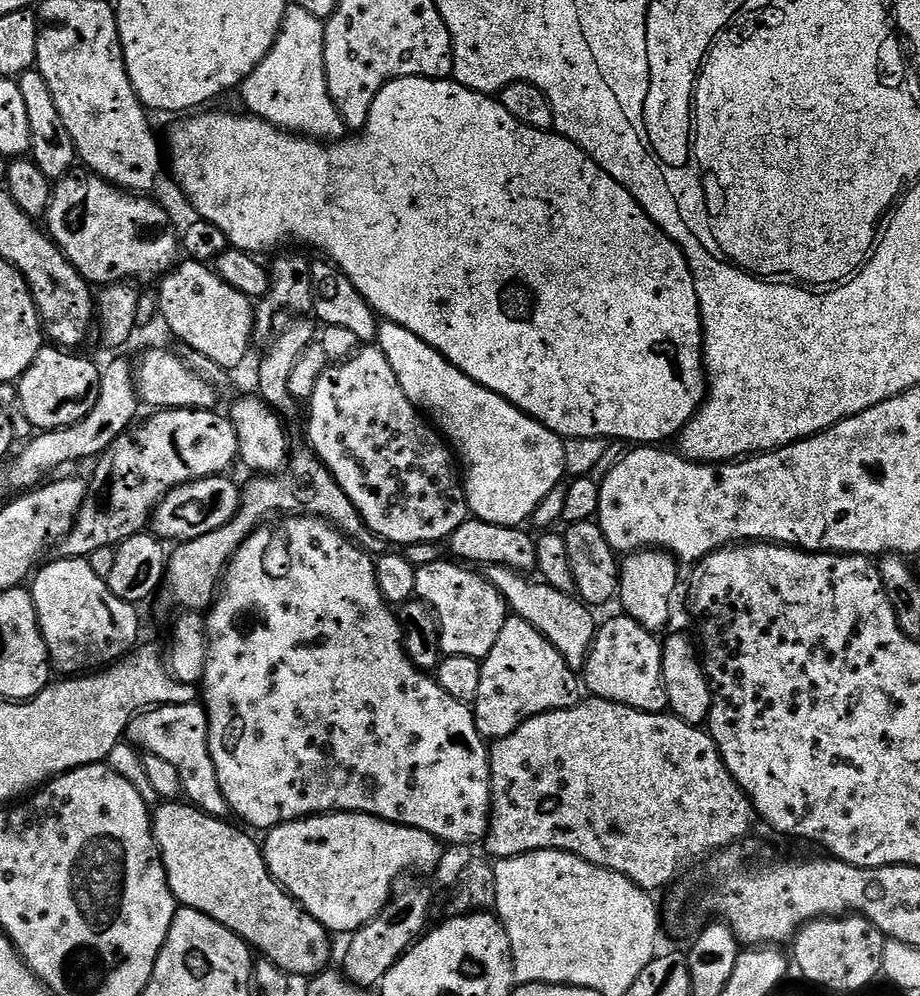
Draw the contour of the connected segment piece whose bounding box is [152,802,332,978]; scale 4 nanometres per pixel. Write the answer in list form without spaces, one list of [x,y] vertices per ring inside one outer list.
[[[164,802],[155,809],[152,833],[164,863],[168,885],[177,905],[193,908],[222,922],[222,926],[226,926],[231,932],[242,937],[263,959],[274,962],[274,966],[288,973],[289,977],[311,978],[316,973],[325,971],[329,967],[328,959],[332,956],[328,929],[320,925],[272,877],[268,863],[264,860],[261,845],[257,841],[255,844],[247,836],[249,833],[243,827],[235,823],[227,824],[228,822],[227,819],[206,814],[201,808],[194,808],[187,802]]]

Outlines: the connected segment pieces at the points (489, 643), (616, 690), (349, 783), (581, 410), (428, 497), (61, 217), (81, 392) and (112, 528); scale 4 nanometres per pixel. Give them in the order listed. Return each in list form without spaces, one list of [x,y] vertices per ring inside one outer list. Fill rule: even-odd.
[[[441,558],[416,569],[415,599],[423,602],[434,613],[434,620],[438,625],[438,643],[444,656],[469,656],[475,660],[483,661],[484,657],[490,654],[504,621],[510,615],[510,609],[500,596],[500,591],[481,573],[479,576],[476,573],[479,571],[460,562],[447,564],[446,560]]]
[[[617,614],[613,620],[597,627],[582,669],[583,687],[585,684],[597,700],[609,700],[643,712],[664,712],[668,699],[662,678],[663,653],[661,641],[653,633],[630,617]]]
[[[292,514],[284,520],[272,533],[257,530],[251,536],[247,536],[242,542],[240,549],[232,555],[228,563],[228,570],[224,574],[222,587],[211,608],[206,612],[206,633],[208,637],[208,660],[204,663],[204,674],[202,677],[202,703],[204,711],[208,713],[208,745],[210,746],[210,758],[214,758],[214,770],[218,774],[218,786],[222,786],[222,794],[226,798],[231,815],[237,821],[243,822],[249,829],[264,828],[271,830],[285,820],[302,820],[306,816],[318,816],[325,812],[365,812],[371,816],[377,816],[383,820],[389,820],[402,826],[410,826],[430,834],[435,840],[448,844],[472,844],[483,841],[485,833],[488,832],[488,813],[492,808],[492,771],[488,761],[489,745],[485,737],[480,735],[476,728],[476,718],[473,709],[467,704],[458,702],[458,698],[450,698],[446,690],[429,673],[416,668],[410,662],[404,650],[404,644],[400,641],[400,623],[396,620],[395,611],[389,606],[384,596],[380,593],[380,587],[376,582],[375,559],[359,544],[348,539],[335,524],[330,524],[318,516],[306,516],[303,514]]]
[[[407,76],[407,77],[406,77],[406,78],[402,78],[402,79],[401,79],[401,80],[389,80],[389,82],[388,82],[388,85],[386,85],[386,86],[385,86],[385,87],[384,87],[384,89],[383,89],[383,90],[381,90],[381,92],[379,92],[379,94],[377,94],[377,96],[376,96],[376,97],[375,97],[375,98],[374,98],[374,102],[373,102],[373,103],[372,103],[372,105],[371,105],[371,106],[370,106],[370,114],[369,114],[369,115],[368,115],[368,121],[367,121],[367,122],[366,122],[366,126],[365,126],[365,127],[364,127],[364,128],[363,128],[363,130],[362,130],[362,131],[361,131],[361,132],[360,132],[360,133],[359,133],[359,134],[356,134],[356,135],[353,135],[353,136],[356,136],[356,137],[354,137],[354,138],[353,138],[353,140],[351,140],[351,138],[345,138],[345,139],[343,139],[343,140],[341,140],[341,141],[339,141],[339,142],[321,142],[321,141],[318,141],[318,140],[310,140],[310,139],[308,139],[308,137],[307,137],[307,136],[297,136],[297,135],[295,135],[295,134],[293,134],[293,133],[291,133],[291,132],[283,132],[283,130],[281,130],[281,129],[280,129],[280,128],[275,128],[275,126],[273,126],[273,125],[272,125],[272,124],[271,124],[271,123],[270,123],[270,122],[266,122],[266,121],[265,121],[265,120],[259,120],[259,118],[257,118],[257,117],[256,117],[256,116],[254,116],[254,115],[251,115],[251,114],[243,114],[243,115],[244,115],[244,116],[235,116],[235,114],[234,114],[234,113],[232,113],[232,112],[220,112],[220,113],[216,113],[216,112],[208,112],[208,111],[212,111],[212,110],[204,110],[204,111],[201,111],[201,112],[200,112],[200,113],[199,113],[199,114],[192,114],[192,115],[189,115],[189,116],[188,116],[188,117],[187,117],[187,119],[185,119],[185,120],[188,120],[188,119],[189,119],[189,120],[188,120],[188,121],[186,121],[186,122],[185,122],[185,124],[176,124],[176,125],[174,125],[174,126],[173,126],[173,128],[172,128],[172,129],[170,129],[170,130],[169,130],[169,132],[168,132],[168,148],[167,148],[167,144],[166,144],[166,152],[167,152],[167,155],[168,155],[168,152],[169,152],[169,154],[170,154],[170,155],[172,155],[172,176],[173,176],[173,178],[174,178],[174,179],[176,179],[176,184],[177,184],[177,186],[178,186],[178,187],[180,187],[180,188],[181,188],[181,190],[182,190],[182,191],[184,191],[184,196],[185,196],[185,198],[186,198],[186,199],[188,199],[188,200],[189,200],[189,202],[190,202],[190,203],[192,203],[192,208],[193,208],[193,210],[194,210],[194,211],[196,211],[196,213],[195,213],[195,215],[196,215],[196,216],[197,216],[197,217],[199,217],[199,219],[201,219],[201,220],[205,220],[205,221],[206,221],[206,222],[210,222],[210,223],[211,223],[211,224],[213,224],[213,225],[214,225],[214,226],[218,226],[218,230],[222,230],[222,234],[226,234],[226,238],[227,238],[227,239],[228,239],[228,243],[229,243],[229,245],[231,245],[231,247],[233,247],[233,248],[236,248],[236,249],[238,249],[238,251],[239,251],[239,252],[246,252],[246,253],[249,253],[249,254],[261,254],[261,253],[260,253],[260,252],[272,252],[272,251],[273,251],[273,252],[272,252],[272,253],[275,253],[275,252],[276,252],[276,251],[277,251],[277,250],[280,250],[280,249],[276,249],[276,250],[275,250],[275,248],[280,248],[280,247],[282,247],[282,246],[283,246],[283,244],[305,244],[305,246],[306,246],[306,247],[308,247],[308,248],[317,248],[317,250],[318,250],[318,251],[320,251],[320,252],[325,252],[325,254],[326,254],[326,255],[328,255],[328,256],[325,256],[325,257],[327,257],[327,259],[328,259],[328,260],[329,260],[329,261],[331,261],[331,263],[333,263],[333,264],[335,264],[335,265],[336,265],[336,267],[337,267],[337,268],[339,268],[339,269],[340,269],[340,273],[341,273],[341,274],[342,274],[342,275],[343,275],[343,276],[345,276],[345,277],[346,277],[346,278],[350,278],[350,282],[351,282],[351,283],[352,283],[352,284],[353,284],[353,285],[354,285],[354,286],[355,286],[355,288],[356,288],[356,289],[357,289],[357,290],[358,290],[358,294],[362,294],[362,298],[363,298],[363,299],[364,299],[364,301],[365,301],[365,302],[366,302],[366,303],[367,303],[367,304],[369,304],[369,305],[370,305],[370,306],[371,306],[371,307],[372,307],[372,311],[373,311],[373,312],[375,312],[375,313],[376,313],[376,315],[377,315],[377,317],[380,317],[380,318],[383,318],[383,319],[384,319],[384,320],[385,320],[385,321],[387,321],[387,323],[389,323],[389,324],[397,324],[397,325],[398,325],[398,326],[402,326],[402,327],[403,327],[403,328],[405,328],[405,329],[406,329],[406,330],[410,330],[410,334],[414,334],[414,335],[415,335],[415,336],[417,336],[417,337],[418,337],[418,338],[422,338],[422,342],[426,342],[426,343],[427,343],[427,344],[428,344],[428,345],[429,345],[429,346],[431,346],[431,348],[433,348],[433,349],[434,349],[434,350],[438,350],[438,354],[442,354],[442,355],[443,355],[443,356],[444,356],[444,357],[446,357],[446,359],[448,359],[448,361],[450,361],[450,362],[451,362],[451,363],[452,363],[452,364],[453,364],[453,366],[455,366],[455,367],[456,367],[456,368],[457,368],[457,369],[458,369],[458,370],[462,370],[462,374],[466,374],[466,375],[467,375],[467,376],[468,376],[468,377],[470,377],[470,378],[471,378],[471,379],[472,379],[472,380],[473,380],[473,381],[474,381],[474,382],[478,382],[478,383],[479,383],[479,384],[481,384],[481,385],[482,385],[482,386],[486,386],[486,390],[490,390],[490,391],[491,391],[491,392],[493,392],[493,393],[494,393],[494,394],[498,394],[498,395],[499,395],[499,396],[501,396],[501,397],[502,397],[502,398],[506,398],[506,399],[507,399],[507,400],[509,400],[509,401],[510,401],[510,403],[512,403],[512,405],[513,405],[513,406],[514,406],[514,407],[516,407],[516,408],[517,408],[517,409],[518,409],[518,410],[522,410],[522,411],[523,411],[523,412],[524,412],[524,413],[526,413],[526,414],[527,414],[527,415],[528,415],[528,416],[529,416],[529,417],[530,417],[530,418],[534,418],[534,419],[535,419],[535,420],[536,420],[536,421],[538,421],[538,423],[539,423],[539,424],[541,424],[541,425],[542,425],[542,426],[546,426],[546,427],[547,427],[547,428],[549,428],[549,430],[550,430],[550,431],[552,431],[552,432],[555,432],[555,433],[556,433],[556,435],[557,435],[557,436],[559,436],[559,437],[561,437],[561,438],[567,438],[567,439],[580,439],[580,438],[596,438],[596,439],[604,439],[604,440],[606,440],[606,441],[607,441],[607,442],[608,442],[608,441],[612,441],[612,442],[625,442],[625,441],[624,441],[624,440],[629,440],[629,442],[630,442],[630,443],[629,443],[629,445],[632,445],[632,446],[660,446],[660,445],[663,445],[663,444],[664,444],[664,443],[665,443],[665,442],[668,442],[668,441],[664,441],[664,440],[668,440],[668,439],[670,439],[670,438],[671,438],[671,436],[672,436],[672,439],[673,439],[673,438],[676,438],[676,437],[679,437],[679,434],[680,434],[680,431],[681,431],[681,430],[683,430],[683,428],[684,428],[684,427],[686,427],[686,426],[687,426],[687,424],[689,424],[689,422],[691,422],[691,420],[692,420],[692,418],[693,418],[693,416],[695,416],[695,415],[696,415],[696,413],[697,413],[697,412],[699,412],[699,411],[700,411],[700,405],[701,405],[701,404],[703,404],[703,402],[704,402],[704,397],[705,397],[705,395],[706,395],[706,373],[705,373],[705,370],[704,370],[704,329],[703,329],[703,328],[701,328],[701,326],[700,326],[700,303],[699,303],[699,302],[698,302],[698,294],[697,294],[697,293],[696,293],[696,291],[695,291],[695,290],[694,290],[694,278],[693,278],[693,277],[692,277],[692,271],[691,271],[691,270],[690,270],[690,266],[689,266],[689,265],[688,265],[688,263],[687,263],[687,262],[686,262],[686,258],[685,258],[685,257],[684,257],[684,252],[683,252],[683,250],[682,250],[682,249],[681,249],[681,248],[680,248],[680,247],[678,247],[678,245],[676,245],[676,244],[675,244],[675,242],[674,242],[674,241],[673,241],[673,240],[672,240],[672,239],[671,239],[671,238],[670,238],[670,237],[668,237],[668,235],[666,235],[666,233],[665,233],[665,232],[664,232],[664,229],[663,229],[663,227],[661,227],[661,225],[660,225],[660,224],[659,224],[659,223],[657,223],[657,224],[655,224],[655,222],[654,222],[654,221],[652,221],[652,220],[651,220],[651,218],[650,218],[650,217],[648,217],[648,215],[649,215],[649,213],[648,213],[648,212],[647,212],[647,211],[646,211],[646,209],[644,209],[644,208],[643,208],[643,207],[642,207],[642,206],[638,206],[638,202],[637,202],[637,201],[636,201],[636,200],[635,200],[635,198],[633,198],[633,197],[632,197],[632,195],[630,195],[630,193],[628,193],[628,191],[626,191],[626,190],[625,190],[625,189],[624,189],[624,188],[623,188],[623,186],[622,186],[622,185],[621,185],[621,184],[619,184],[619,183],[618,183],[618,182],[614,182],[614,178],[610,178],[610,174],[606,174],[606,170],[602,170],[602,169],[601,169],[601,168],[600,168],[600,165],[599,165],[599,164],[596,164],[596,163],[595,163],[595,162],[594,162],[594,161],[593,161],[593,160],[592,160],[592,159],[591,159],[591,158],[589,158],[589,156],[588,156],[588,155],[587,155],[587,154],[585,154],[585,153],[584,153],[584,151],[582,151],[582,149],[581,149],[581,148],[579,148],[579,147],[578,147],[578,145],[577,145],[577,144],[575,144],[575,143],[574,143],[574,142],[570,142],[570,141],[569,141],[569,140],[568,140],[568,139],[567,139],[567,138],[566,138],[566,137],[565,137],[565,136],[561,136],[561,135],[559,135],[559,134],[557,134],[557,133],[556,133],[556,132],[555,132],[555,131],[552,131],[552,130],[549,130],[549,131],[546,131],[546,132],[539,132],[539,130],[537,130],[537,129],[536,129],[536,128],[531,128],[531,127],[530,127],[530,126],[526,126],[526,125],[525,125],[525,124],[523,124],[523,123],[522,123],[522,122],[518,122],[518,118],[514,118],[514,114],[510,114],[510,110],[506,110],[506,106],[502,106],[502,105],[501,105],[501,104],[500,104],[500,101],[499,101],[499,99],[496,99],[496,98],[493,98],[493,97],[492,97],[492,96],[491,96],[491,95],[488,95],[488,94],[485,94],[485,93],[482,93],[482,92],[475,92],[475,91],[474,91],[474,90],[470,90],[470,89],[469,89],[469,88],[467,88],[467,87],[466,87],[466,86],[462,86],[462,85],[461,85],[461,84],[458,84],[458,83],[456,83],[456,81],[455,81],[455,80],[453,80],[453,79],[451,79],[451,78],[445,78],[445,79],[442,79],[442,80],[427,80],[427,79],[426,79],[426,78],[425,78],[425,76]]]
[[[364,346],[357,356],[352,356],[349,360],[344,360],[341,364],[333,363],[321,374],[314,386],[314,394],[306,401],[308,408],[308,440],[311,451],[316,453],[316,457],[327,466],[330,474],[338,482],[338,486],[354,502],[361,520],[366,527],[374,533],[379,539],[392,546],[407,546],[409,544],[436,544],[437,542],[447,541],[448,537],[462,526],[470,518],[468,511],[468,499],[464,493],[461,473],[458,471],[457,461],[454,459],[454,453],[446,443],[439,431],[422,415],[420,409],[415,408],[406,398],[406,390],[398,386],[398,378],[394,378],[394,370],[390,370],[390,362],[386,362],[386,354],[382,354],[379,347]]]
[[[87,170],[81,173],[81,176],[69,174],[55,181],[52,200],[46,213],[46,231],[64,253],[64,257],[75,266],[80,277],[92,286],[136,282],[132,280],[155,281],[163,277],[164,273],[177,263],[176,252],[178,256],[182,248],[178,228],[176,232],[167,210],[148,200],[152,198],[147,195],[125,192],[124,189],[109,184],[101,176],[94,176]]]
[[[45,346],[41,348],[38,358],[30,362],[30,368],[20,375],[15,385],[20,412],[36,430],[70,428],[94,410],[102,368],[99,363],[96,365],[94,361],[76,355],[80,354],[73,354],[59,346]]]
[[[165,408],[153,411],[149,420],[141,419],[122,433],[108,447],[108,451],[99,457],[96,477],[88,484],[88,496],[82,502],[72,528],[59,541],[59,555],[69,560],[79,560],[94,554],[94,550],[116,548],[121,540],[145,531],[153,510],[160,505],[167,492],[191,480],[227,473],[227,468],[237,463],[240,451],[231,419],[227,415],[219,416],[218,413],[206,408]]]

